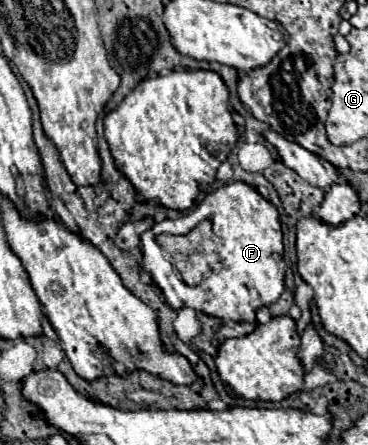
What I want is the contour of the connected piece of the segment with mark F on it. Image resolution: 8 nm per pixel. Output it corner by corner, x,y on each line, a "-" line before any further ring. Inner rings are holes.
232,181
204,197
202,203
196,205
194,211
186,213
180,219
164,219
154,223
152,229
142,233
142,269
144,273
162,289
166,303
172,309
192,307
206,315
214,315
220,319
232,321
256,321
256,309
274,303
284,291
284,271
286,263
282,257
282,227
278,219
276,207
266,201
252,185
242,181
-
200,221
212,221
212,231
222,239
222,247
218,249
218,261
210,265
204,281
200,285
186,285
164,255
160,245
156,243
156,235
186,235

